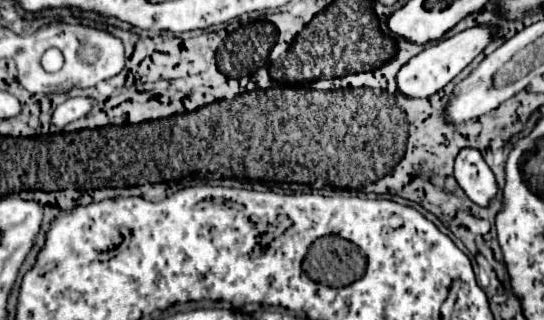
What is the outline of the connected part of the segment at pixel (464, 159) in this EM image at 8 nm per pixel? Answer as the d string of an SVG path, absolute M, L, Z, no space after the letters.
M463 147L455 157L453 175L459 187L467 193L471 201L485 207L497 193L497 183L493 171L489 171L481 153L473 147Z

